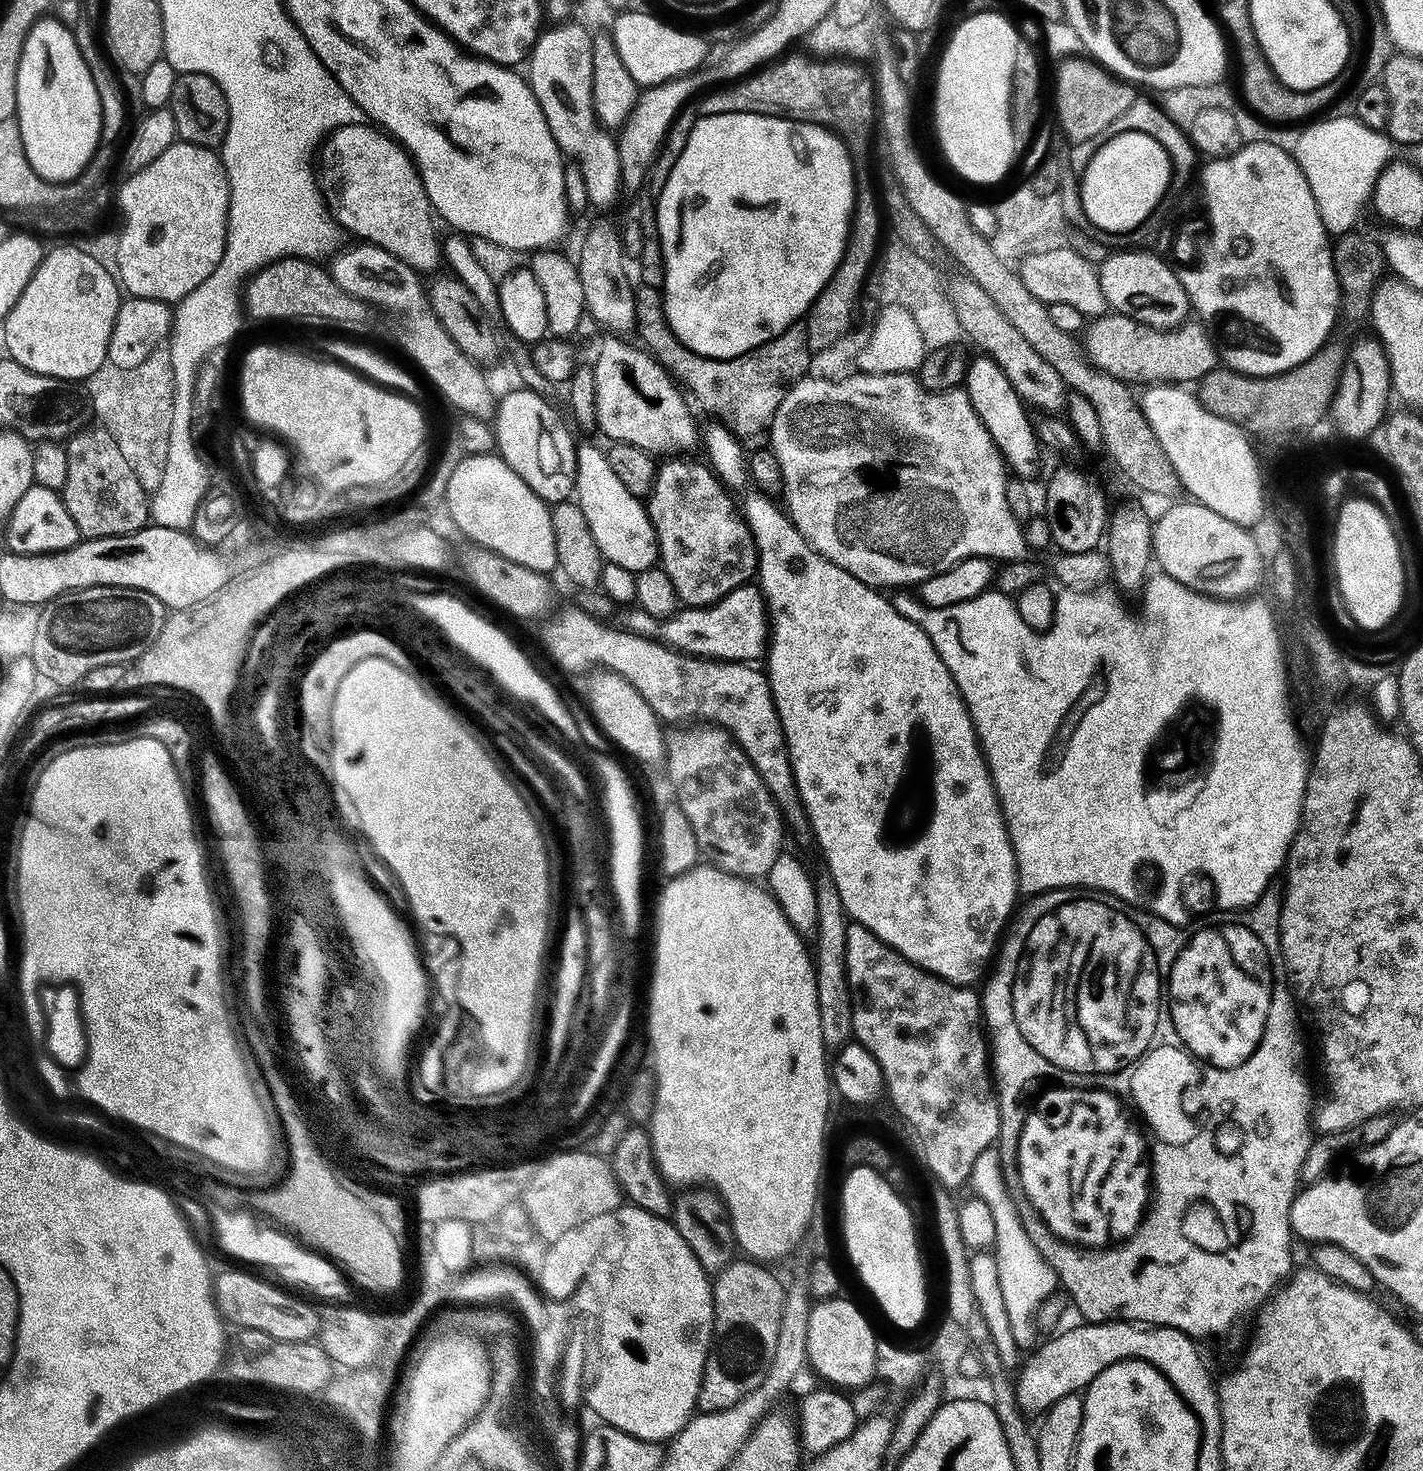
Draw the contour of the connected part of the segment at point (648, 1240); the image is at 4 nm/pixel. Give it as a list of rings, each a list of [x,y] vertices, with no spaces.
[[[646,1210],[638,1212],[624,1212],[620,1216],[624,1220],[624,1228],[628,1228],[628,1252],[624,1252],[624,1268],[620,1268],[620,1280],[611,1284],[611,1296],[608,1296],[608,1304],[605,1304],[603,1313],[603,1343],[604,1351],[598,1354],[600,1369],[591,1377],[586,1388],[586,1404],[593,1408],[601,1416],[603,1423],[618,1431],[624,1431],[638,1440],[651,1442],[664,1442],[676,1436],[686,1426],[689,1419],[697,1411],[696,1399],[700,1393],[700,1383],[704,1373],[704,1363],[708,1357],[708,1350],[712,1347],[712,1286],[709,1273],[702,1270],[698,1258],[682,1242],[682,1234],[678,1234],[675,1224],[669,1222],[663,1216],[655,1216]]]

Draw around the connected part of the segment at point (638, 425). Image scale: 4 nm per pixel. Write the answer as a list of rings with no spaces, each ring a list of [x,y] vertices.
[[[615,334],[603,338],[605,340],[601,342],[594,358],[597,392],[595,427],[604,431],[609,441],[638,446],[649,454],[691,453],[688,451],[701,443],[702,432],[699,427],[696,429],[696,420],[684,401],[685,393],[678,387],[673,373],[643,347],[635,348],[627,344],[627,339]]]

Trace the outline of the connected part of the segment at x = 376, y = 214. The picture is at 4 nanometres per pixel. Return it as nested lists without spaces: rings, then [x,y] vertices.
[[[359,122],[345,124],[329,133],[321,143],[318,152],[318,167],[316,173],[317,183],[320,185],[320,192],[324,196],[325,204],[327,205],[328,211],[331,213],[333,220],[340,225],[343,231],[346,231],[347,233],[349,231],[356,235],[353,237],[356,237],[361,241],[376,244],[380,248],[386,249],[388,253],[394,254],[400,261],[406,262],[407,265],[410,265],[410,267],[416,271],[422,274],[427,274],[427,272],[432,271],[438,264],[441,265],[442,253],[440,236],[437,236],[436,228],[434,226],[434,222],[436,223],[434,210],[429,202],[429,196],[426,194],[425,186],[420,180],[419,171],[407,151],[397,141],[383,133],[381,129],[367,123],[364,124],[359,124]]]

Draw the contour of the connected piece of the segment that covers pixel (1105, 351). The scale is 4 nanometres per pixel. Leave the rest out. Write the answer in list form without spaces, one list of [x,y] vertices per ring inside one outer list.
[[[1109,311],[1095,317],[1082,336],[1083,349],[1092,365],[1118,380],[1146,380],[1188,386],[1198,382],[1218,364],[1215,341],[1203,323],[1188,320],[1178,328],[1151,328],[1149,324]]]

